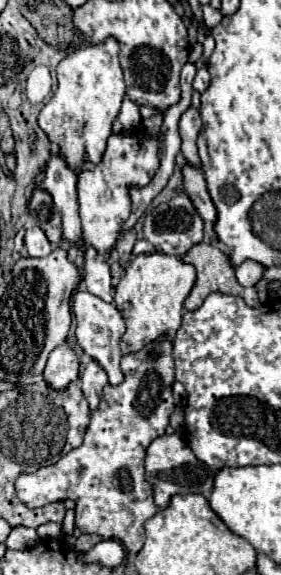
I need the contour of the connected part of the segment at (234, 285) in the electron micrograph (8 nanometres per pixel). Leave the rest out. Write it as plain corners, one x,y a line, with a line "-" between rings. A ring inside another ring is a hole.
197,243
193,249
189,249
187,255
183,255
185,263
191,263
197,271
197,281
185,299
185,309
195,311
203,305
207,295
219,291
225,295
237,295
241,297
249,307
259,307
261,301
257,297
255,287
241,287
235,279
235,269
229,261
229,257
215,249
209,243

